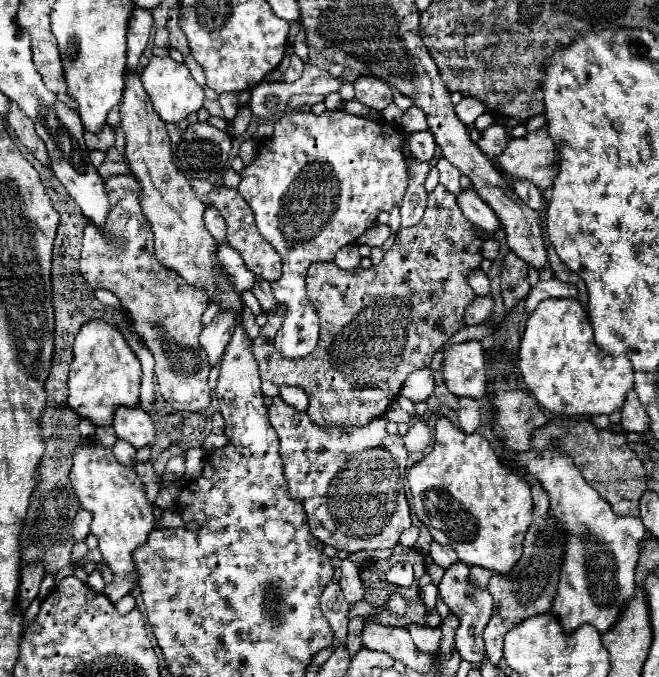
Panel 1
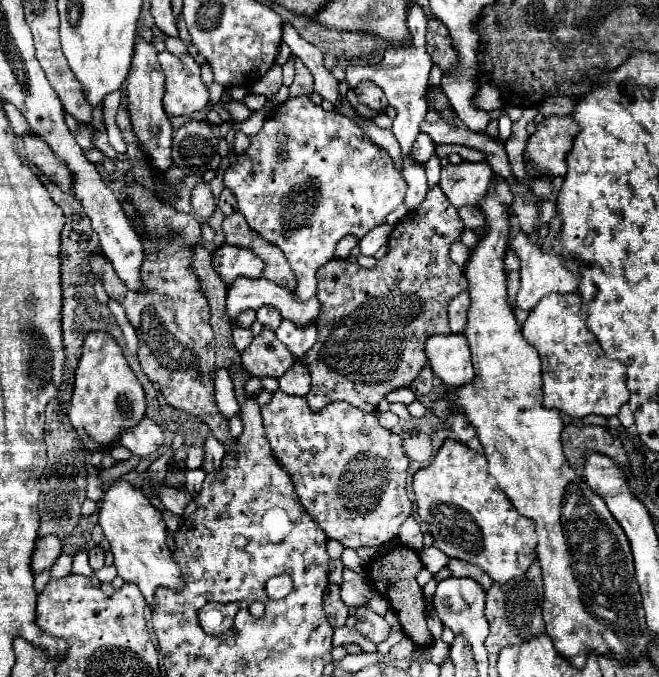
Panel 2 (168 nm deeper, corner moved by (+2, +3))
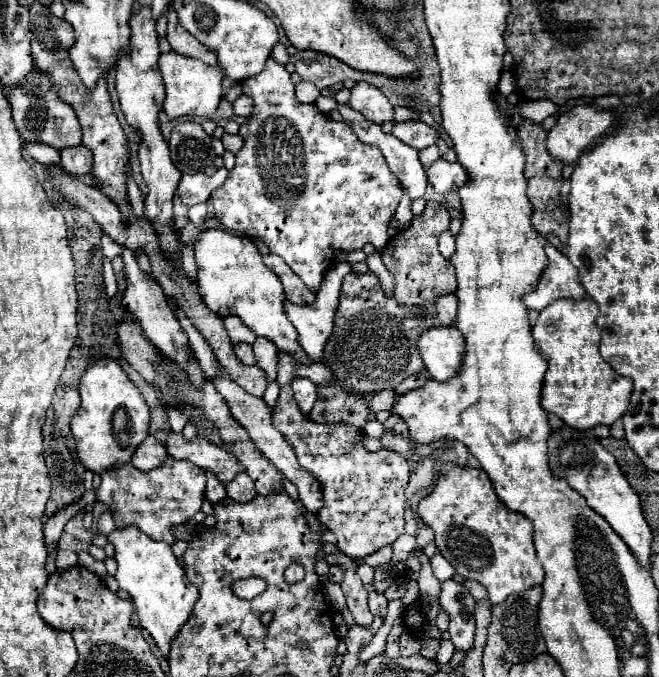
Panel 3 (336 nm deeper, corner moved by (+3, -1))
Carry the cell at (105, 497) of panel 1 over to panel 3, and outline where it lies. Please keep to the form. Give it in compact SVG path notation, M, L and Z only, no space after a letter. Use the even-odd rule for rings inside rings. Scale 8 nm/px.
M119 528L107 538L115 546L115 560L119 564L115 578L119 588L133 598L141 626L153 636L161 654L167 658L169 642L189 618L193 604L199 598L199 590L187 580L169 544L149 540L149 536L145 536L139 528Z

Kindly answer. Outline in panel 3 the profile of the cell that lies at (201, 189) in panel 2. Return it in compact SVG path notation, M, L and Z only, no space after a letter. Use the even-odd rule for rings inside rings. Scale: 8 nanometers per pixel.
M219 168L213 176L207 174L185 174L179 182L177 194L181 196L183 204L195 206L199 202L207 202L207 198L211 196L211 192L223 184L223 180L227 178L227 168Z

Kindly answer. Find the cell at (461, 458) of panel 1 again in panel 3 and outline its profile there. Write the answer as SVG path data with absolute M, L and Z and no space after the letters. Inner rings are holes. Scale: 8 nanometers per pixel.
M443 462L441 474L437 478L437 484L433 492L423 496L417 506L417 514L421 520L433 528L435 532L435 544L439 552L451 562L451 566L457 570L459 576L481 582L491 598L491 604L501 604L509 594L517 594L529 586L543 582L543 566L535 556L533 548L533 524L529 518L511 512L505 508L505 504L497 498L493 492L491 480L483 468L471 468L471 466L459 466L455 462Z

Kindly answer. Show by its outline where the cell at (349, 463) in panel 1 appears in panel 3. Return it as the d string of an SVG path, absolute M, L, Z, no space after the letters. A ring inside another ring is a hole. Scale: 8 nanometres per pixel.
M291 386L281 388L279 400L273 408L273 426L283 432L285 440L293 446L299 464L311 472L321 484L323 508L317 512L317 518L337 536L337 546L349 558L363 558L373 554L383 546L391 546L403 534L403 514L405 514L405 490L409 482L409 460L399 452L389 452L385 448L369 452L363 446L363 430L353 428L353 424L317 424L309 420L295 402Z

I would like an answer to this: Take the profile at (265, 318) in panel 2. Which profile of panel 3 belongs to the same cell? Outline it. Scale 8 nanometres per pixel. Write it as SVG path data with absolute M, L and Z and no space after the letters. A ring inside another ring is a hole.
M219 228L203 230L193 246L195 260L199 266L197 284L205 304L221 316L237 314L243 320L243 324L247 324L257 336L269 338L281 352L289 352L301 364L309 364L311 360L299 346L297 332L283 312L283 286L277 275L261 260L257 246L247 236L235 236L215 230Z

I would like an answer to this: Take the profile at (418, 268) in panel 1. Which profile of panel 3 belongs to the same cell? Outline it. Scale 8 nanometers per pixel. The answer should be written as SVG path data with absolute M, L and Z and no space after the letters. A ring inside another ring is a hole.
M429 200L423 214L415 216L411 224L399 230L383 248L383 262L395 276L395 294L387 296L379 278L373 272L347 274L341 286L339 308L335 316L333 334L325 344L323 364L333 372L337 384L317 386L317 400L309 418L315 422L349 422L357 428L367 424L369 404L365 394L395 390L407 376L425 370L419 356L417 340L421 332L437 324L435 302L437 296L457 292L455 268L439 254L437 240L449 230L449 210Z

